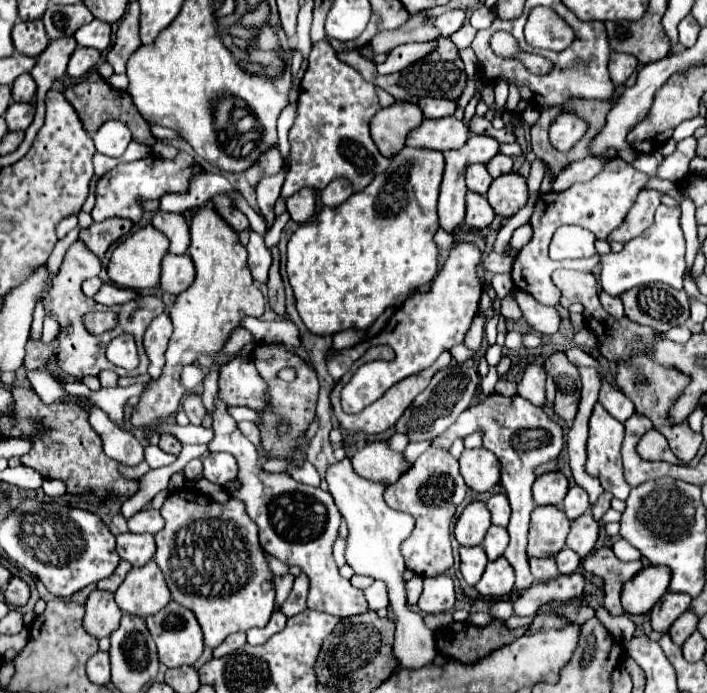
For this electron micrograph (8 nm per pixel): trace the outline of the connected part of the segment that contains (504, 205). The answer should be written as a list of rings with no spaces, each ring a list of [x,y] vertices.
[[[510,172],[506,176],[498,176],[490,190],[488,190],[488,202],[494,208],[496,214],[510,218],[514,216],[520,208],[524,208],[528,200],[528,186],[526,186],[526,178]]]

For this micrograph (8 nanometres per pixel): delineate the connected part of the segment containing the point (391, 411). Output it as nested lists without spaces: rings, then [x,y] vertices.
[[[442,352],[440,358],[438,358],[432,366],[428,366],[426,370],[422,370],[422,372],[418,372],[418,374],[414,374],[414,376],[402,380],[402,382],[398,382],[394,388],[390,388],[390,392],[386,392],[386,396],[382,396],[382,398],[376,400],[374,404],[366,406],[366,408],[364,408],[362,412],[358,412],[358,414],[346,414],[346,412],[342,410],[342,406],[340,406],[340,390],[342,390],[342,386],[346,384],[346,378],[340,380],[340,384],[338,384],[338,386],[334,388],[334,392],[330,394],[330,402],[332,402],[334,414],[336,414],[338,422],[340,422],[340,428],[346,430],[346,432],[366,432],[366,434],[382,434],[382,432],[386,432],[388,428],[392,428],[392,426],[398,422],[398,418],[400,418],[400,416],[404,414],[404,410],[412,404],[412,400],[430,384],[432,376],[434,376],[438,370],[446,368],[446,366],[450,364],[450,360],[452,360],[450,352]]]

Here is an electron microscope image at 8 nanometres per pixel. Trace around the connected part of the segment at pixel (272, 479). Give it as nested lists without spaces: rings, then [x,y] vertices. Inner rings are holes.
[[[216,394],[214,398],[214,440],[210,442],[210,452],[230,452],[236,456],[240,464],[238,480],[242,486],[230,496],[238,496],[246,504],[246,512],[250,512],[250,518],[256,520],[260,528],[260,544],[266,552],[270,552],[274,558],[288,562],[290,566],[302,568],[302,572],[310,580],[310,592],[308,592],[308,608],[328,612],[332,616],[354,616],[368,610],[364,592],[354,588],[350,580],[342,578],[338,572],[338,566],[332,556],[332,546],[338,538],[338,526],[340,526],[340,512],[328,492],[322,488],[306,486],[296,480],[290,480],[282,474],[270,474],[260,468],[256,448],[254,444],[238,430],[236,420],[228,414],[228,404]]]

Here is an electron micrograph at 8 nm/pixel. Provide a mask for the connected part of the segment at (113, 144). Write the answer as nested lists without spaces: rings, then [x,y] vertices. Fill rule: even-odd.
[[[108,120],[94,134],[96,150],[100,154],[112,156],[112,158],[120,158],[124,154],[124,150],[128,148],[130,142],[132,142],[130,130],[122,122],[118,122],[118,120]]]

